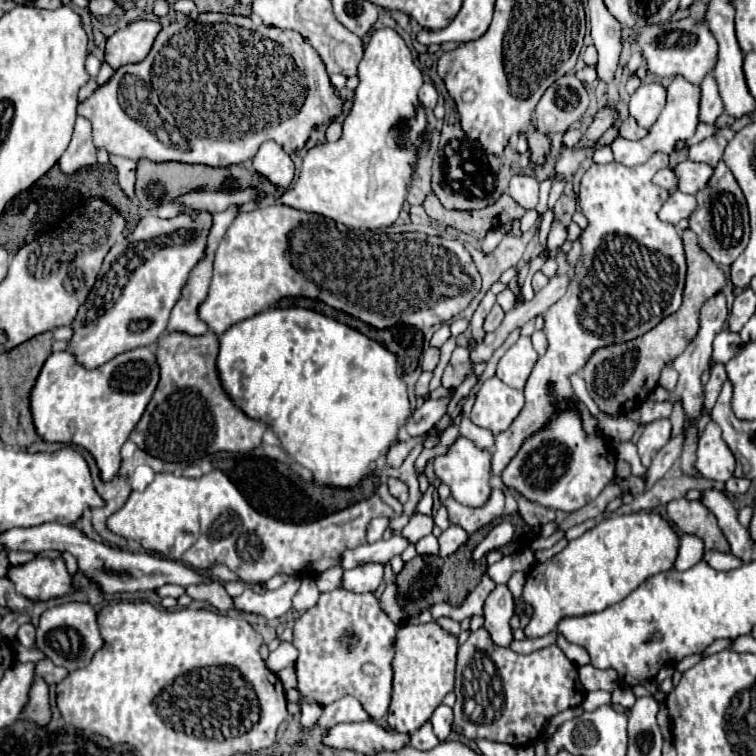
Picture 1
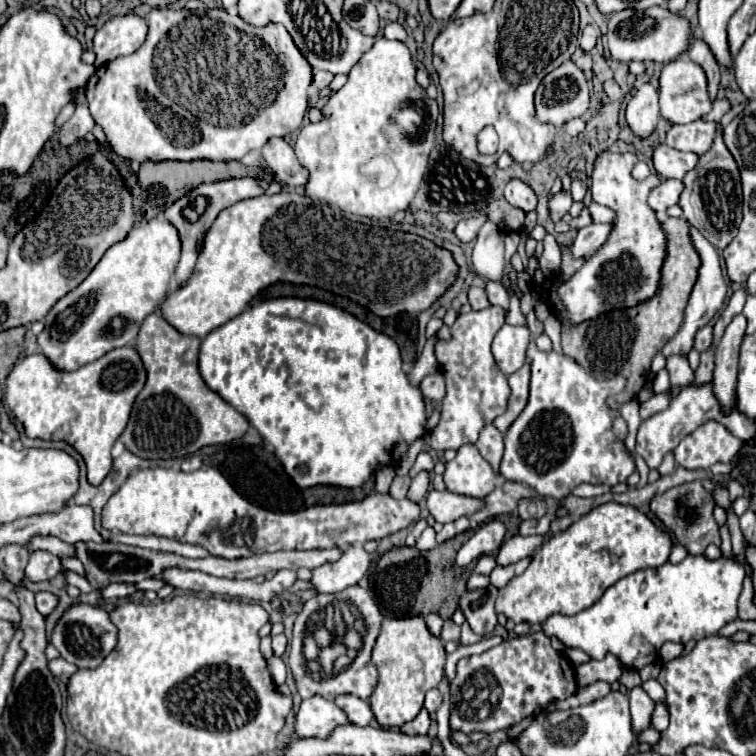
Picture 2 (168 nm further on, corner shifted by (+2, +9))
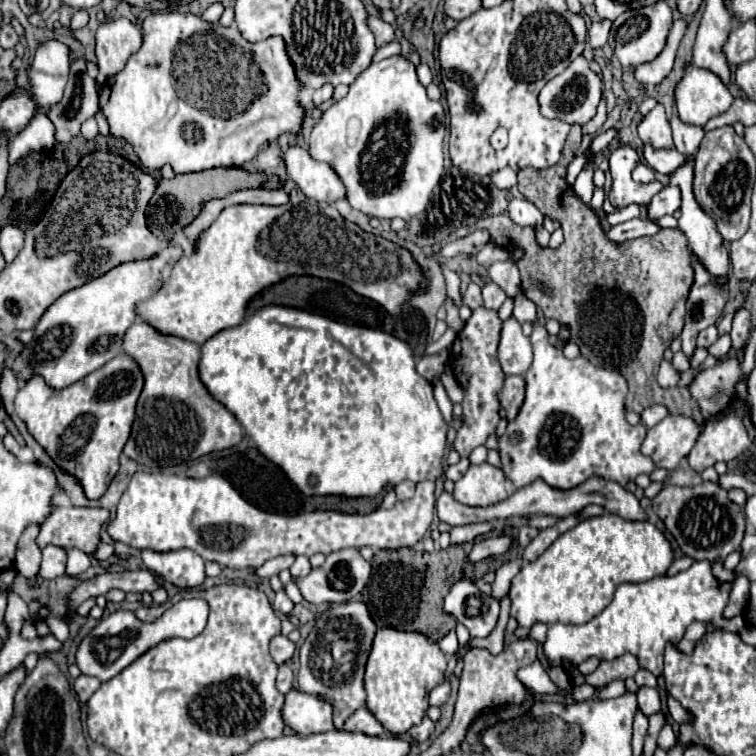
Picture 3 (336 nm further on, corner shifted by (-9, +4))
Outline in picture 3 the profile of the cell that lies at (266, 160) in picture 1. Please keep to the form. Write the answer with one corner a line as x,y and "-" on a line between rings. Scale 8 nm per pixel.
299,145
289,147
283,157
287,165
287,175
307,197
327,203
347,199
347,189
329,163
311,159
309,151

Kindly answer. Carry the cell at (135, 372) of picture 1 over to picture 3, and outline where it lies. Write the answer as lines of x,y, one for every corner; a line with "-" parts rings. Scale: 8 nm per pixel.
125,353
117,355
115,359
107,361
99,371
93,371
91,375
79,379
79,383
73,383
65,389
51,389
43,379
37,375
31,377
23,389
19,389
15,399
15,411
25,421
29,433
35,437
35,441
47,451
47,455
69,475
73,475
87,499
99,499
111,479
115,477
119,469
119,455
129,439
131,423
135,419
135,403
139,399
139,393
143,389
143,375
139,371
139,365

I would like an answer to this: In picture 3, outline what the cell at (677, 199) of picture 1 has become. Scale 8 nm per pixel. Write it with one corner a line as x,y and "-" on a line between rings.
665,185
647,205
647,217
649,219
659,219
663,215
673,215
681,205
681,195
677,187

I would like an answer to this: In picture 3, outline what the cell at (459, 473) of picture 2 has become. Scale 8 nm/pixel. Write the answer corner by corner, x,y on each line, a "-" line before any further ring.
483,463
471,465
469,471
455,483
453,497
469,507
489,507
509,497
505,475
501,469

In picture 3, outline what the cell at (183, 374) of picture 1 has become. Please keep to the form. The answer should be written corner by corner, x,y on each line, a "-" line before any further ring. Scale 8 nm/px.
135,321
123,335
123,351
141,367
145,377
131,437
123,449
129,459
145,467
169,467
233,447
243,439
243,429
237,419
201,385
197,371
201,351
197,343
173,335
159,335
147,323

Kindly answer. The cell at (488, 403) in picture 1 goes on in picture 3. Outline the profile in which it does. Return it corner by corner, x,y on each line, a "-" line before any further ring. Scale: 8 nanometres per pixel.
483,307
475,309
465,327
459,331
451,353
449,361
455,371
455,377
459,379
465,399
463,399
463,415
465,415
465,425
457,431
457,439
453,447
459,451
461,457
469,457
469,453
487,441
487,437
495,431
499,423
499,401
497,401
497,391
503,385
503,371
497,361
497,345
499,345
499,315
497,311
487,311

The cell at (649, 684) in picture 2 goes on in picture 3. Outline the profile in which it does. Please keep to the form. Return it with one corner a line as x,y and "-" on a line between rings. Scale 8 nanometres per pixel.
673,697
667,699
667,705
669,705
671,717
673,717
677,723
693,723
693,715
691,715
689,711
685,711

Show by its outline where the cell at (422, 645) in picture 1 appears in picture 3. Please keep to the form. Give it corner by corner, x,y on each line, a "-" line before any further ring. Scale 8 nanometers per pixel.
387,627
377,629
363,679
367,691
367,709
389,733
401,735
409,731
413,725
421,723
429,707
427,695
435,683
445,679
445,669
447,657
437,647
437,643
431,643
425,635

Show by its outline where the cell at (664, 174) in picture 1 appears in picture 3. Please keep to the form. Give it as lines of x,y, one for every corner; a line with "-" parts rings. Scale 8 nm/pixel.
639,163
635,169
633,169
633,181
639,181
639,183
651,183
655,179
655,171
651,171
651,167
647,167
647,163

